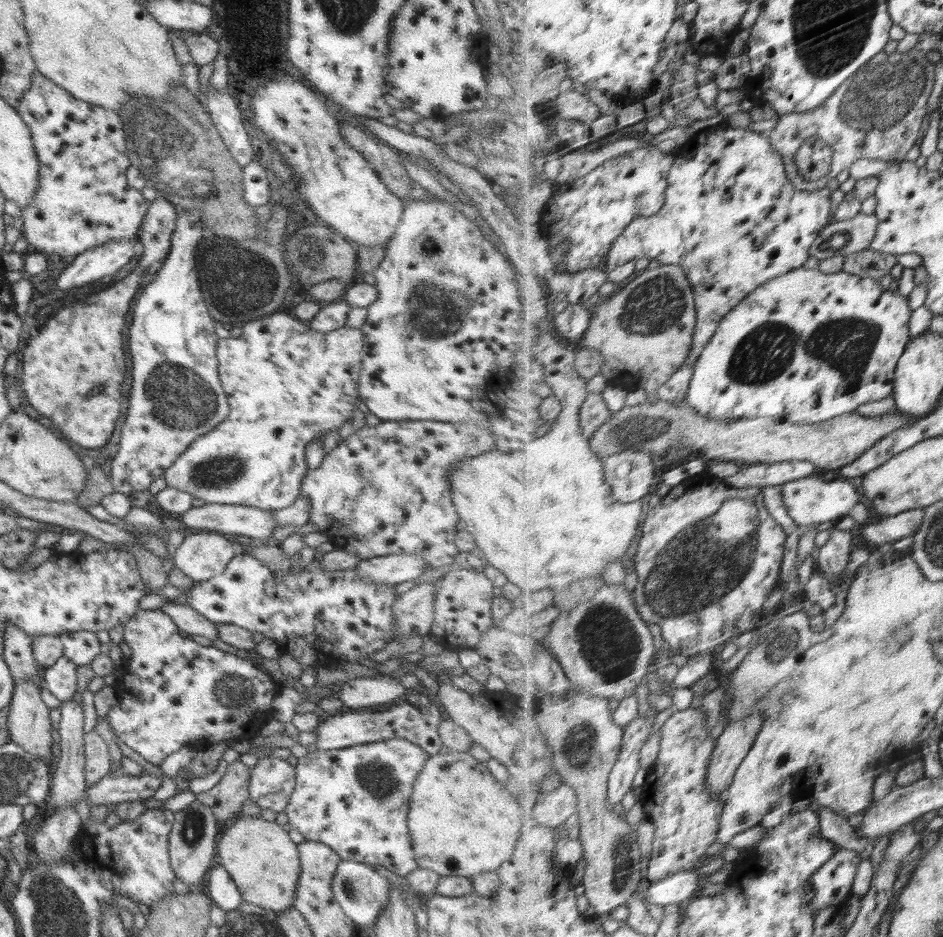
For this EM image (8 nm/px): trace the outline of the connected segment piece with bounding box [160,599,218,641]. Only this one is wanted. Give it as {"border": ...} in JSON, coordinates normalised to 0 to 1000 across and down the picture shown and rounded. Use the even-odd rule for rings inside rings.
{"border":[[[193,639],[181,640],[178,645],[174,645],[170,651],[177,654],[188,667],[188,670],[200,679],[212,678],[223,684],[231,681],[229,666],[206,653],[201,647],[197,647]]]}

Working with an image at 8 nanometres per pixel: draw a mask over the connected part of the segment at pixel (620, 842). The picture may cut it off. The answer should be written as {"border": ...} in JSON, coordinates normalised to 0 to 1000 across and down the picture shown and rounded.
{"border":[[[608,735],[604,743],[596,746],[595,744],[589,744],[585,741],[574,742],[573,757],[567,758],[569,768],[573,769],[573,777],[576,777],[576,780],[581,782],[582,793],[585,794],[587,805],[590,806],[590,824],[593,825],[598,835],[602,836],[607,841],[611,842],[613,846],[615,858],[614,867],[611,872],[611,876],[615,878],[615,895],[618,899],[618,904],[620,905],[620,916],[624,919],[622,932],[620,933],[619,945],[621,946],[621,956],[625,959],[625,963],[631,968],[632,977],[643,978],[647,973],[651,973],[655,967],[660,965],[665,965],[669,957],[672,955],[673,946],[681,941],[681,937],[684,937],[681,933],[681,906],[679,899],[679,891],[674,886],[677,880],[668,880],[664,874],[657,874],[657,870],[651,867],[648,858],[646,857],[646,837],[648,834],[648,826],[660,805],[661,790],[663,787],[663,776],[653,773],[651,769],[651,760],[647,758],[647,745],[641,745],[639,743],[630,743],[629,741],[624,741],[616,736]]]}

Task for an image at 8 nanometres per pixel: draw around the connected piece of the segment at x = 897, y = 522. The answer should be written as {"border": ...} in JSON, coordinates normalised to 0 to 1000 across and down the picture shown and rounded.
{"border":[[[980,542],[955,546],[950,551],[923,558],[913,568],[913,578],[922,583],[937,583],[969,572],[980,559],[982,545]]]}

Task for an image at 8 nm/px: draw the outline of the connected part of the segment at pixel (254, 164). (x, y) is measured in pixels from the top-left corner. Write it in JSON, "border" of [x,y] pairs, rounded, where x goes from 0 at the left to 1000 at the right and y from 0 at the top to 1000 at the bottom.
{"border":[[[274,165],[258,179],[258,212],[267,221],[283,218],[286,211],[286,197],[280,177],[274,173]]]}

